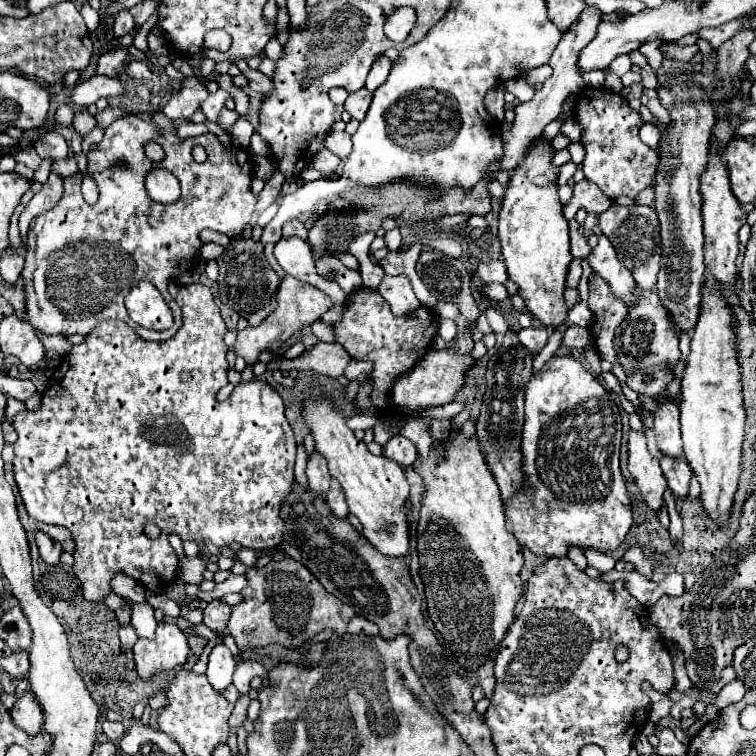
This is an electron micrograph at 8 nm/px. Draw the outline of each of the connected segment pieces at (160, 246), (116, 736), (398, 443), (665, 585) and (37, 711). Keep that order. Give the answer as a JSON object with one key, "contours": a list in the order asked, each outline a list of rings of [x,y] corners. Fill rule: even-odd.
{"contours":[[[[163,112],[153,114],[153,124],[137,118],[137,116],[125,116],[115,120],[103,136],[103,142],[97,146],[97,150],[91,150],[87,154],[89,162],[87,168],[73,176],[67,176],[65,182],[65,192],[59,204],[43,212],[31,222],[29,228],[29,238],[27,238],[27,266],[33,268],[33,276],[25,276],[27,280],[27,294],[29,294],[29,304],[27,304],[27,314],[25,320],[39,328],[45,334],[89,334],[101,320],[109,318],[119,318],[129,324],[135,332],[142,338],[142,327],[135,324],[127,314],[127,308],[123,304],[123,298],[127,296],[129,288],[141,280],[153,282],[159,292],[163,294],[165,302],[169,304],[173,312],[173,328],[163,330],[163,332],[148,331],[145,338],[148,340],[169,340],[177,330],[181,328],[181,308],[177,302],[171,298],[167,292],[167,282],[177,278],[185,268],[191,268],[191,258],[199,254],[201,244],[199,244],[199,232],[203,228],[213,228],[229,238],[239,236],[245,228],[245,224],[251,220],[251,214],[257,204],[257,196],[251,192],[251,180],[253,180],[253,160],[247,156],[245,150],[241,150],[241,166],[237,160],[237,150],[227,150],[215,134],[203,134],[197,138],[185,138],[181,140],[175,130],[173,130],[173,120],[169,120]],[[157,126],[163,128],[163,134],[157,132]],[[147,142],[157,142],[163,146],[167,158],[163,162],[151,162],[145,156],[145,144]],[[193,146],[203,146],[207,150],[207,160],[203,164],[197,164],[191,156]],[[123,158],[127,166],[119,168],[115,166],[115,160]],[[153,168],[169,168],[169,172],[179,180],[181,196],[173,204],[161,204],[151,200],[151,196],[145,190],[145,176]],[[89,176],[97,182],[99,186],[99,202],[95,206],[89,206],[83,196],[81,196],[81,182],[83,178]]],[[[105,720],[103,722],[103,732],[105,732],[105,736],[111,742],[119,742],[123,738],[123,734],[125,734],[125,726],[121,722],[109,722],[109,720]]],[[[397,434],[383,446],[383,456],[389,460],[399,462],[401,466],[411,466],[417,458],[417,448],[413,442],[409,442],[405,436]]],[[[669,572],[661,582],[659,582],[659,590],[661,594],[669,594],[669,596],[681,596],[685,592],[683,586],[683,576],[677,572]]],[[[29,688],[21,698],[17,698],[15,706],[11,708],[11,716],[13,716],[13,722],[17,722],[17,726],[29,734],[37,732],[43,726],[41,706]]]]}

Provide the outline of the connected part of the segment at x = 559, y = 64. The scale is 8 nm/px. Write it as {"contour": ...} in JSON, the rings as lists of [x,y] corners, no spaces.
{"contour":[[[587,6],[585,8],[585,16],[581,16],[581,24],[573,24],[573,28],[569,32],[563,34],[559,46],[555,48],[555,52],[551,54],[551,68],[553,68],[553,76],[543,84],[543,88],[539,92],[535,92],[535,96],[529,100],[529,102],[523,102],[515,108],[515,120],[513,120],[513,128],[509,132],[503,132],[503,144],[505,144],[505,156],[499,164],[499,168],[507,168],[513,172],[513,168],[517,164],[521,164],[529,144],[533,142],[535,136],[539,136],[543,132],[543,128],[559,118],[561,114],[561,106],[565,102],[565,98],[569,94],[573,96],[579,96],[585,88],[587,88],[587,82],[581,78],[581,72],[579,72],[579,66],[577,66],[577,60],[579,60],[579,52],[593,40],[595,32],[597,32],[597,26],[601,24],[601,12],[593,6]]]}

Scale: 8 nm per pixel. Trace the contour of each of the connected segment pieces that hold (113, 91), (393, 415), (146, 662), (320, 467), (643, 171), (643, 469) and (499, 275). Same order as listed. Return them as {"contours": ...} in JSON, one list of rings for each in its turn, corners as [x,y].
{"contours":[[[[91,76],[83,82],[79,82],[73,92],[71,92],[71,102],[77,106],[91,106],[99,98],[109,98],[109,96],[119,96],[123,94],[123,84],[117,78],[107,78],[107,76]]],[[[359,288],[349,296],[343,310],[343,318],[337,324],[333,324],[335,342],[339,342],[353,360],[375,362],[375,370],[369,378],[373,384],[371,402],[381,420],[393,424],[403,424],[407,420],[407,414],[401,414],[391,404],[391,390],[395,382],[405,372],[411,372],[417,366],[417,362],[423,358],[425,350],[431,346],[433,338],[437,336],[437,324],[439,324],[437,312],[427,306],[419,306],[415,312],[407,316],[393,316],[385,298],[375,290]]],[[[159,622],[153,640],[139,638],[133,644],[133,660],[141,678],[181,668],[189,656],[189,642],[177,624]]],[[[313,450],[309,454],[309,462],[307,462],[307,478],[309,478],[309,488],[315,492],[315,494],[325,494],[329,490],[329,482],[331,482],[331,476],[329,476],[329,470],[327,470],[327,462],[325,458]]],[[[589,88],[577,100],[575,118],[585,128],[581,142],[587,150],[587,156],[583,160],[583,172],[587,180],[595,182],[609,198],[637,198],[641,190],[653,186],[653,172],[657,168],[659,156],[653,148],[639,140],[641,118],[639,112],[627,104],[627,100],[613,92],[605,92],[603,96],[599,96],[595,88]]],[[[631,430],[629,432],[629,460],[627,466],[645,496],[645,502],[649,508],[657,510],[663,504],[663,492],[667,490],[667,480],[659,468],[659,462],[651,456],[647,448],[645,432]]],[[[501,260],[489,263],[480,262],[477,268],[477,273],[483,280],[485,280],[486,284],[506,283],[507,280],[509,280],[509,276],[507,276],[507,268],[505,268],[505,264],[503,264]]]]}

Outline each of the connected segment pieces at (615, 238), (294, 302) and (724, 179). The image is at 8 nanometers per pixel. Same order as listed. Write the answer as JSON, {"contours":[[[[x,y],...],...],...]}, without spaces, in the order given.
{"contours":[[[[613,204],[603,214],[587,214],[585,228],[593,228],[595,222],[599,222],[601,232],[611,240],[623,266],[633,272],[633,278],[639,284],[639,288],[653,290],[661,262],[661,238],[659,238],[659,224],[655,210],[651,206],[639,206],[639,204],[631,204],[631,206]]],[[[285,276],[285,280],[281,280],[279,292],[277,292],[277,308],[259,326],[247,326],[245,330],[237,332],[235,354],[243,356],[245,364],[251,366],[259,360],[261,352],[277,352],[283,346],[283,342],[289,340],[289,336],[293,336],[301,328],[313,324],[315,320],[319,320],[331,306],[333,306],[333,300],[319,288],[299,282],[293,276]]],[[[711,150],[709,162],[701,174],[701,196],[703,196],[703,222],[705,222],[705,266],[711,276],[723,286],[735,284],[735,260],[739,254],[739,228],[747,222],[747,212],[741,208],[739,200],[731,192],[729,170],[723,162],[723,156],[717,150]]]]}

